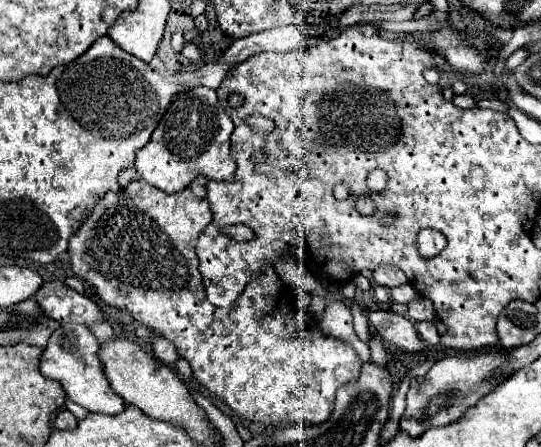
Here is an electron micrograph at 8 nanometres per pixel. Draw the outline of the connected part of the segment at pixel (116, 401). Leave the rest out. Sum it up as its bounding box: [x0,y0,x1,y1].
[41,324,127,414]

